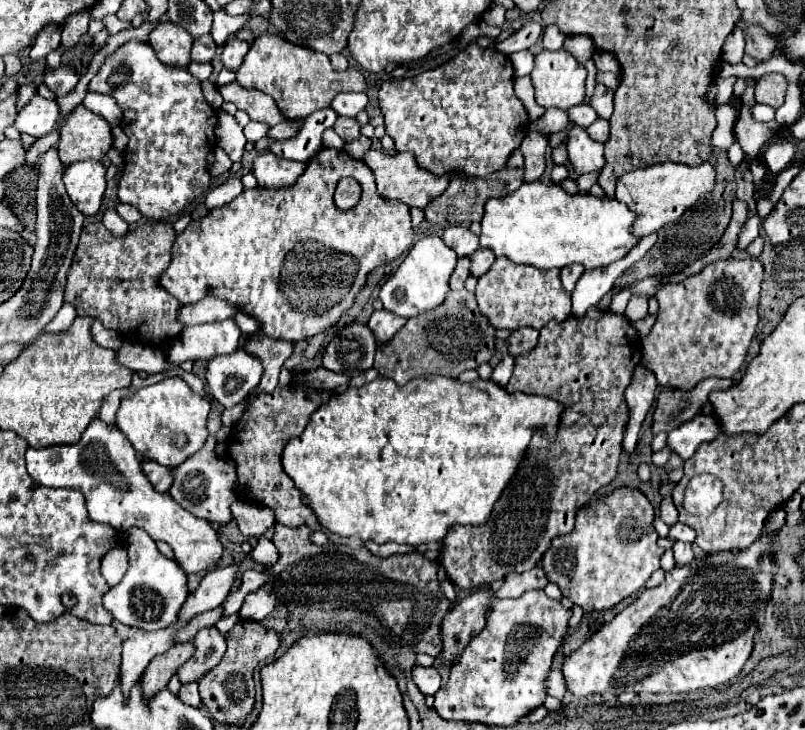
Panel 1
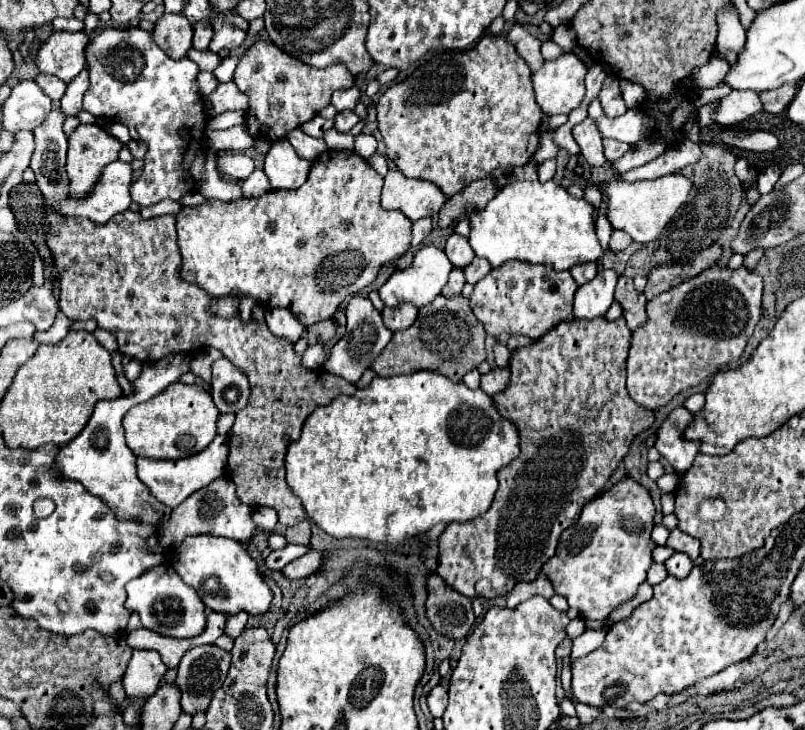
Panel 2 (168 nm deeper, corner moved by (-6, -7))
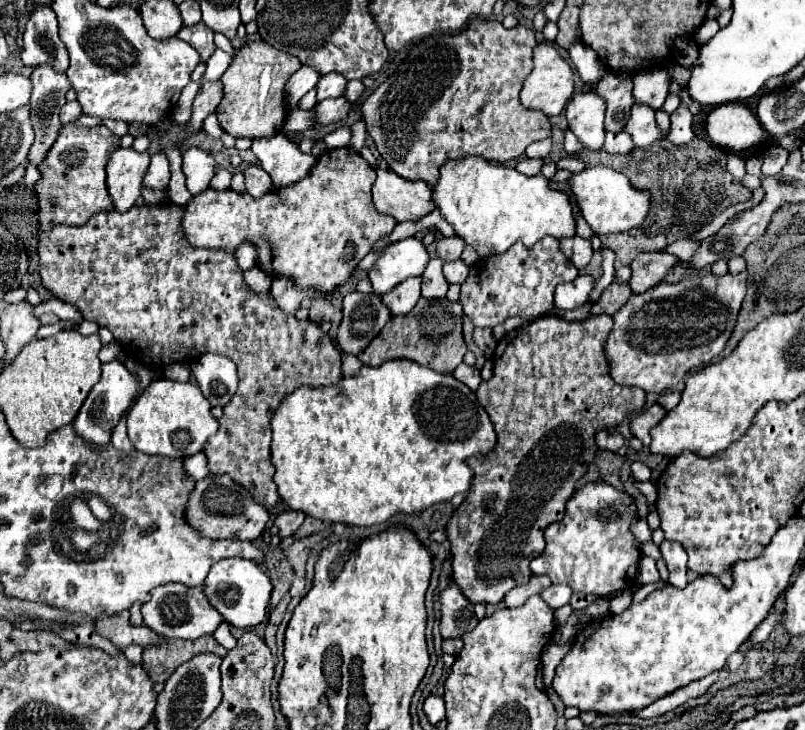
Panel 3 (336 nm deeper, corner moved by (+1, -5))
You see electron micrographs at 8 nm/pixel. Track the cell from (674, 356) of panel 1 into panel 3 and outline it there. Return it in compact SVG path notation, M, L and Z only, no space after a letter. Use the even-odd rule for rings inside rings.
M740 272L736 276L726 274L720 278L712 274L688 276L678 284L658 284L648 292L632 294L628 302L618 312L614 312L614 326L604 342L604 354L608 358L610 376L622 386L636 386L644 392L662 394L664 390L676 386L690 370L710 364L710 360L724 350L734 330L740 304L746 294L746 278L748 272Z

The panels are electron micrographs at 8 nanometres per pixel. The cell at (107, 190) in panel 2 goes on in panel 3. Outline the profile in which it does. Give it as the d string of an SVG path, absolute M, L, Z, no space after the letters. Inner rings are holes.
M118 148L112 152L106 172L108 172L108 192L114 200L118 212L126 212L134 206L142 190L142 180L146 176L150 156L146 152L136 152L134 148Z

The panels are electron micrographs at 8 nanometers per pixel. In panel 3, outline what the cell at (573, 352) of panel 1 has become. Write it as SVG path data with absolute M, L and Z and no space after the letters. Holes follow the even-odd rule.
M540 316L536 320L532 320L530 324L526 326L520 326L512 332L508 332L498 344L496 344L496 350L494 350L494 376L492 380L488 382L482 382L478 392L476 392L476 398L478 402L484 406L484 410L488 412L492 424L494 424L494 432L496 432L496 446L484 456L472 456L470 460L466 460L466 464L474 470L474 476L472 476L472 484L470 484L470 490L468 490L468 498L464 500L464 504L456 510L456 514L452 516L452 520L448 522L446 526L446 532L448 532L448 538L450 538L450 544L452 544L452 554L454 554L454 582L460 586L462 594L466 594L466 598L470 598L474 604L498 604L500 600L504 600L506 592L512 590L514 586L520 586L520 584L528 584L532 572L528 568L528 562L534 558L534 556L540 556L544 552L544 530L548 524L552 522L558 522L562 520L564 516L564 508L566 508L566 502L570 500L570 496L574 494L576 490L576 480L584 476L586 468L590 466L590 462L594 460L594 454L598 452L596 448L596 432L598 430L612 430L616 428L626 416L630 414L636 414L644 408L644 400L646 400L646 392L640 390L640 388L626 388L626 386L620 386L620 384L614 384L614 380L610 380L610 374L608 374L608 362L604 358L604 352L602 352L602 344L606 342L606 336L610 332L610 324L612 324L612 316L594 316L594 318L588 318L588 320L582 320L582 322L568 322L564 318L558 318L558 316ZM468 504L474 504L474 512L470 514L470 522L466 526L466 530L462 532L460 530L460 524L458 524L458 516L468 508Z

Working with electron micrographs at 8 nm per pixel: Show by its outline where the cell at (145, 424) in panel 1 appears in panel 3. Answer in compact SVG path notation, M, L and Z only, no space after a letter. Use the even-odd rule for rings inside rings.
M168 378L154 380L128 416L130 442L144 454L188 458L194 452L200 452L216 430L218 420L212 416L212 404L206 396L202 396L198 384L194 382L174 382Z

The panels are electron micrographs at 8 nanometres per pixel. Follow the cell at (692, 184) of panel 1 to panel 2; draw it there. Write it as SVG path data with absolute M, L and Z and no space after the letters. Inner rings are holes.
M669 174L655 180L637 180L637 182L617 182L607 180L605 182L605 194L609 196L609 210L607 218L613 228L625 230L633 242L645 246L649 242L655 242L667 222L675 216L675 212L687 204L689 192L693 188L693 182L683 174Z

